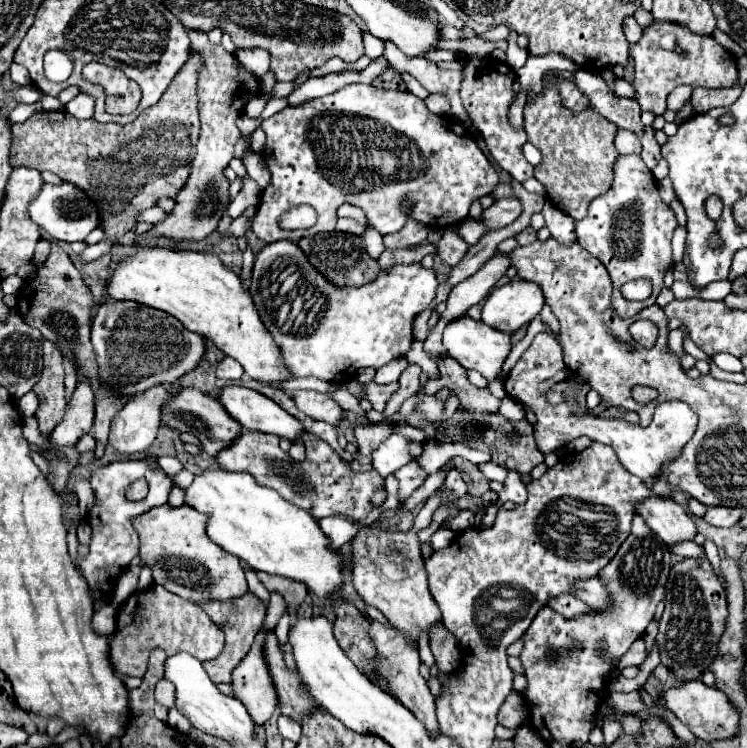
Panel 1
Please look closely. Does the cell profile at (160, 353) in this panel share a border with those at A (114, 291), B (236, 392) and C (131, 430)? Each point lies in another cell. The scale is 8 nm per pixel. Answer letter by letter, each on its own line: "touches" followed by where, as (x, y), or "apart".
A: touches (166, 313)
B: apart
C: touches (150, 387)

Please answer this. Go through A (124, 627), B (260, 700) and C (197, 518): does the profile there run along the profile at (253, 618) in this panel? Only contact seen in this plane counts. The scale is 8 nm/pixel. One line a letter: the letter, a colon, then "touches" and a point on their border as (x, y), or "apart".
A: touches (217, 626)
B: touches (244, 656)
C: touches (222, 599)

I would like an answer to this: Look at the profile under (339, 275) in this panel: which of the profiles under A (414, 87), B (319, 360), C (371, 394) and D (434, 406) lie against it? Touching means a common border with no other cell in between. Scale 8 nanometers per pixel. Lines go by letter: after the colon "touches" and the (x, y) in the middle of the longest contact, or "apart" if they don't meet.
A: apart
B: touches (327, 277)
C: apart
D: apart

